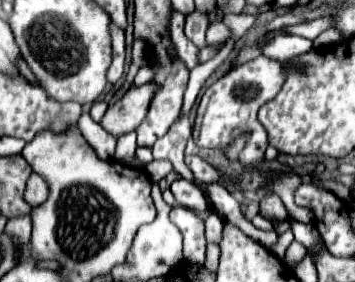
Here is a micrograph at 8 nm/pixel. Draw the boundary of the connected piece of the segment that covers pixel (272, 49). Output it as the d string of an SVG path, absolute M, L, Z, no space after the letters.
M276 35L266 47L262 47L262 55L278 61L288 61L290 57L302 55L312 49L312 41L298 35Z

